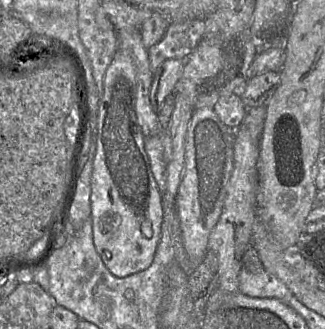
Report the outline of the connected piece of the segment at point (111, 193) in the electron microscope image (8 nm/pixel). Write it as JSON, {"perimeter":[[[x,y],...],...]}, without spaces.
{"perimeter":[[[118,49],[106,70],[97,117],[97,147],[91,178],[93,242],[107,269],[124,278],[147,269],[155,256],[163,220],[162,194],[151,171],[135,112],[136,67],[132,57]]]}

